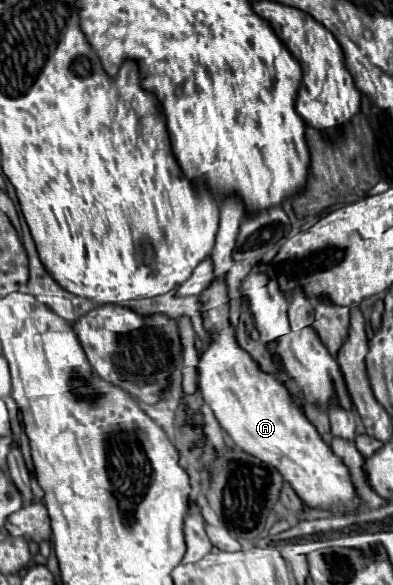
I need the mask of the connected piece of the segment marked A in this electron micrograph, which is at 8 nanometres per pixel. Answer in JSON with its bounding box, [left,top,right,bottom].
[197,198,359,514]

